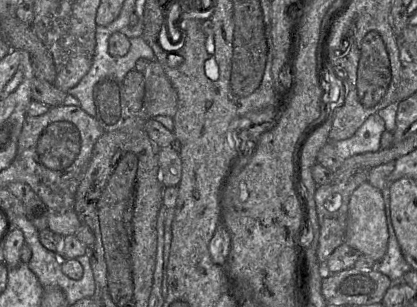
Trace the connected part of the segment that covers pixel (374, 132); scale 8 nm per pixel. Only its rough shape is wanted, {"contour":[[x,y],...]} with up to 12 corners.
{"contour":[[396,104],[370,115],[350,138],[332,142],[343,159],[376,152],[396,128]]}

